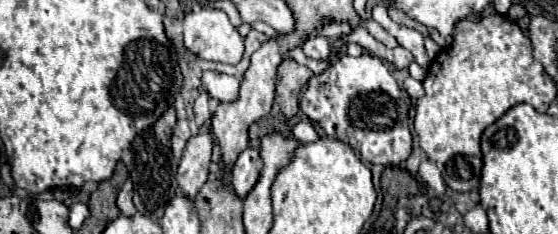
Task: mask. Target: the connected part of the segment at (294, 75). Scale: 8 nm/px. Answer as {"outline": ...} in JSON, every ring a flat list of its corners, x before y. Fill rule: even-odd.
{"outline":[[285,59,279,65,275,103,279,105,285,117,293,117,299,111,299,93,311,77,313,77,313,71,305,65,299,65,293,59]]}

